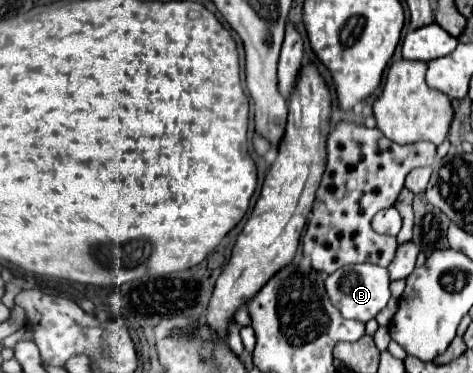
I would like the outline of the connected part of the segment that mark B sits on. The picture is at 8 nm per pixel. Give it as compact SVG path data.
M356 263L356 265L344 265L336 273L328 275L326 279L326 293L332 301L332 305L342 313L344 319L358 319L362 323L374 319L388 303L390 299L390 279L388 271L384 267L372 265L372 263Z

